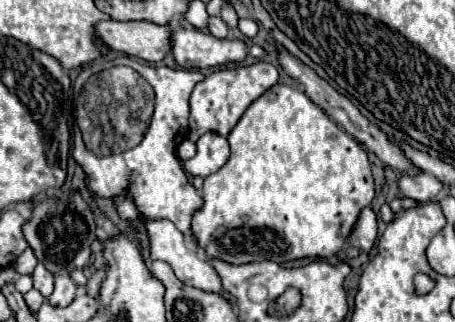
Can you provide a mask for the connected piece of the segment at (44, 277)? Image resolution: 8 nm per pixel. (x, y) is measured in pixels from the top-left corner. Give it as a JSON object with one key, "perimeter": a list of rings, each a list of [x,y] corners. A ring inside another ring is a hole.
{"perimeter":[[[38,264],[34,268],[32,282],[34,282],[34,288],[42,292],[42,296],[48,296],[48,292],[52,292],[52,280],[54,280],[54,276],[42,264]]]}

